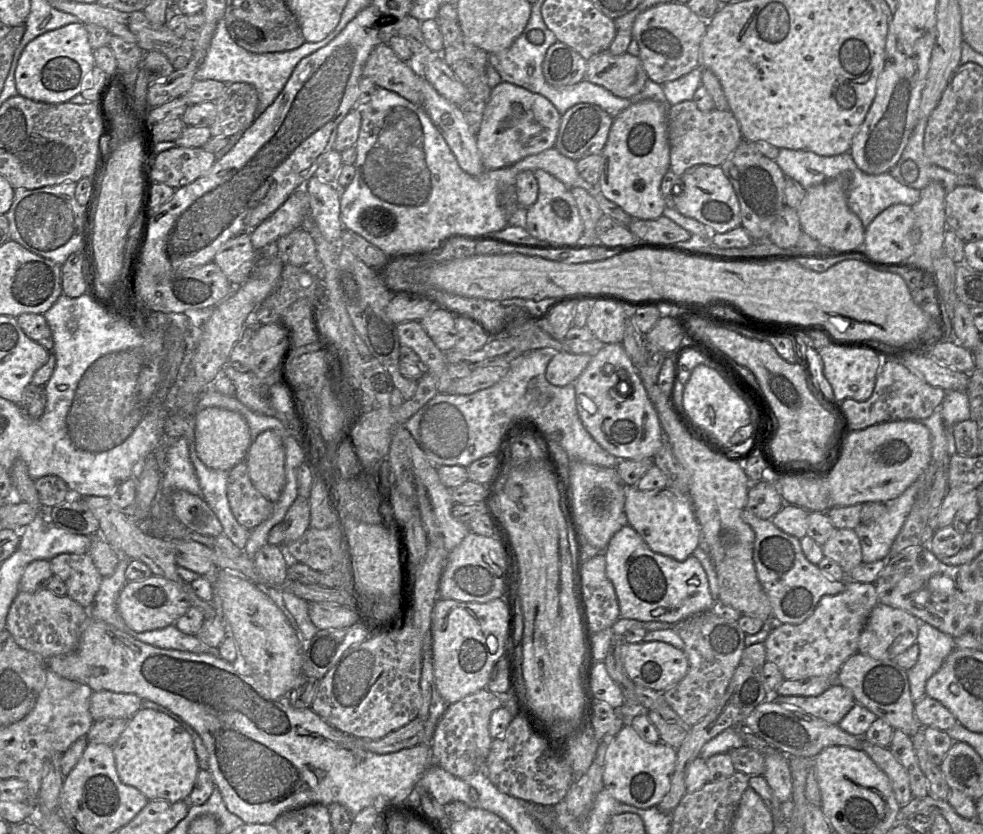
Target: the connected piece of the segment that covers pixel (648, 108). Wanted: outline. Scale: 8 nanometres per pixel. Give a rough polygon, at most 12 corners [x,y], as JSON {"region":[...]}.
{"region":[[667,103],[612,123],[598,188],[634,219],[666,208]]}

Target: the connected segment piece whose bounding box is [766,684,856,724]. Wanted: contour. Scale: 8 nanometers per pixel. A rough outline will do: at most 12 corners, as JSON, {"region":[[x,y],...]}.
{"region":[[840,684],[818,696],[770,698],[789,709],[799,709],[838,724],[856,703]]}

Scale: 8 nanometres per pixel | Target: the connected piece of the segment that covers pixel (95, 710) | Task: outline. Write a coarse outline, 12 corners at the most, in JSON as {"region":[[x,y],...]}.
{"region":[[93,691],[94,722],[130,719],[143,699],[132,693]]}

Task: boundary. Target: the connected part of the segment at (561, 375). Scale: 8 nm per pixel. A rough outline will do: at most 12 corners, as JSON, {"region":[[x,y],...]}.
{"region":[[557,352],[546,368],[554,386],[573,383],[591,354]]}

